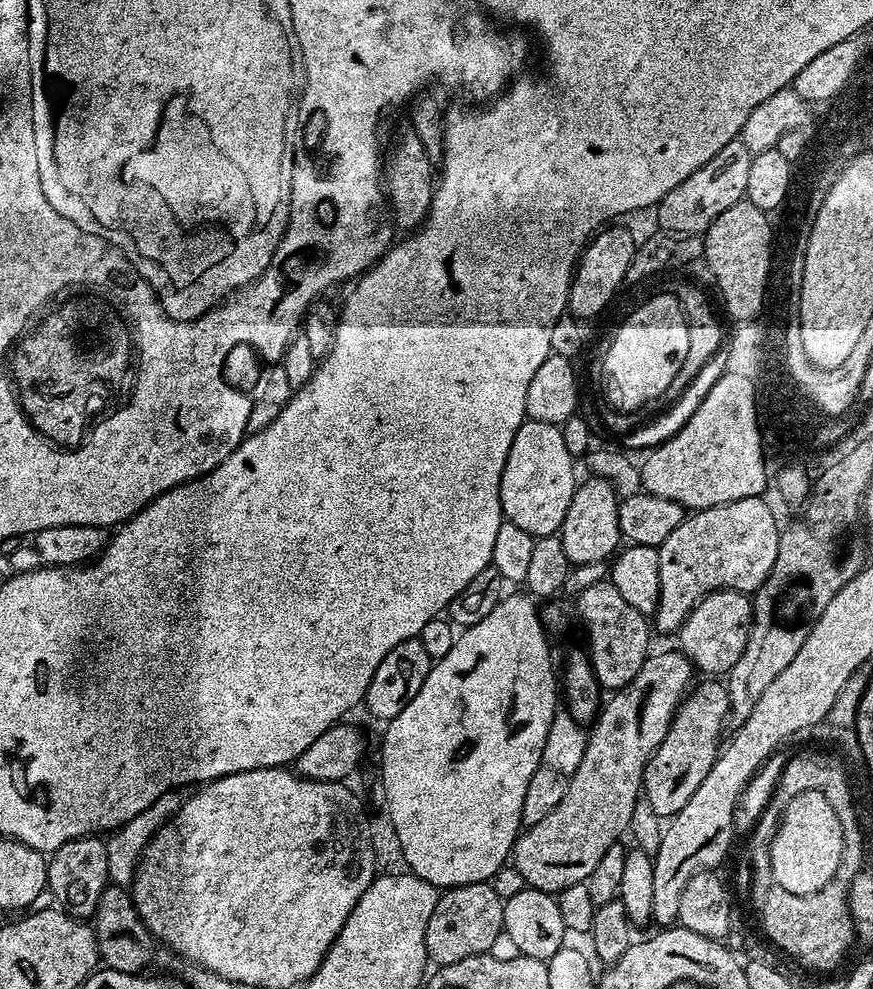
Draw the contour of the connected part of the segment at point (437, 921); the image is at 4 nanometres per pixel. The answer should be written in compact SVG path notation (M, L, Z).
M491 883L467 884L457 888L441 891L438 906L434 906L434 914L430 914L430 922L426 922L426 950L428 959L433 965L443 966L462 962L462 958L482 956L493 951L496 939L501 939L504 931L503 895L492 889Z

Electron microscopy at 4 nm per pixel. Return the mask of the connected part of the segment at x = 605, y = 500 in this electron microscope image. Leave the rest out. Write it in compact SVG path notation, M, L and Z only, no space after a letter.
M588 478L585 484L583 481L577 487L558 533L562 547L566 549L569 565L605 562L621 547L622 537L618 526L619 509L620 500L609 480Z

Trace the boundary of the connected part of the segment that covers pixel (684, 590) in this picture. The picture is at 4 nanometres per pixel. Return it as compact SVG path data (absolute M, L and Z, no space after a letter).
M760 496L742 498L713 508L701 508L685 515L683 522L670 530L670 538L666 538L666 542L659 546L658 579L661 580L662 586L654 617L655 631L657 628L660 632L679 633L690 610L694 610L696 603L712 592L729 588L735 592L755 594L762 582L766 582L770 570L774 570L774 558L778 558L781 531L782 524L776 521L771 506Z

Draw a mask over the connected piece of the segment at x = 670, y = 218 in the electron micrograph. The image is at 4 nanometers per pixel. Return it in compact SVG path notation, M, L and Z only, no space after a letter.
M734 139L710 162L706 162L690 178L678 182L666 198L662 198L660 203L655 205L656 228L661 232L674 232L678 236L700 236L707 232L708 227L722 214L722 210L730 210L740 200L746 197L746 181L750 175L750 162L753 152L746 150L746 146L741 140Z

